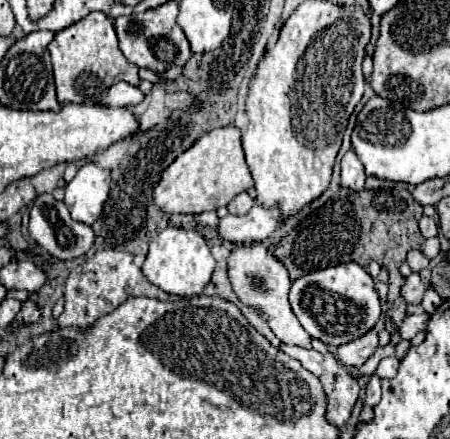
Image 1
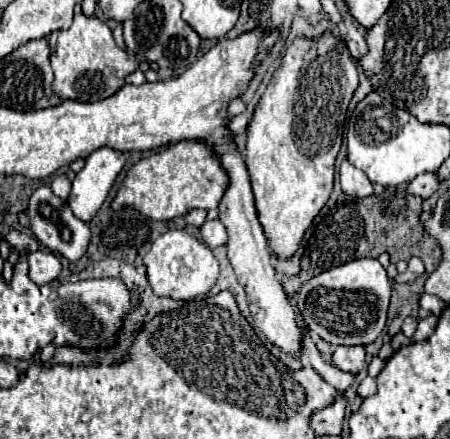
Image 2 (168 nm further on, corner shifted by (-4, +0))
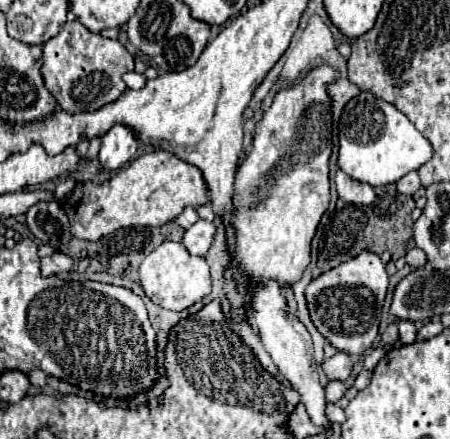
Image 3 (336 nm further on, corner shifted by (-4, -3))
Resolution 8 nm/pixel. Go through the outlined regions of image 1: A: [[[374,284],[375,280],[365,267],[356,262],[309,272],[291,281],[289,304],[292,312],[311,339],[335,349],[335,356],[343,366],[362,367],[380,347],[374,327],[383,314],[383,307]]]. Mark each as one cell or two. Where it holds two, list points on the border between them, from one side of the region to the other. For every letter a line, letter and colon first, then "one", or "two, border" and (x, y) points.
A: two, border (373, 329), (369, 329), (358, 337), (334, 348)

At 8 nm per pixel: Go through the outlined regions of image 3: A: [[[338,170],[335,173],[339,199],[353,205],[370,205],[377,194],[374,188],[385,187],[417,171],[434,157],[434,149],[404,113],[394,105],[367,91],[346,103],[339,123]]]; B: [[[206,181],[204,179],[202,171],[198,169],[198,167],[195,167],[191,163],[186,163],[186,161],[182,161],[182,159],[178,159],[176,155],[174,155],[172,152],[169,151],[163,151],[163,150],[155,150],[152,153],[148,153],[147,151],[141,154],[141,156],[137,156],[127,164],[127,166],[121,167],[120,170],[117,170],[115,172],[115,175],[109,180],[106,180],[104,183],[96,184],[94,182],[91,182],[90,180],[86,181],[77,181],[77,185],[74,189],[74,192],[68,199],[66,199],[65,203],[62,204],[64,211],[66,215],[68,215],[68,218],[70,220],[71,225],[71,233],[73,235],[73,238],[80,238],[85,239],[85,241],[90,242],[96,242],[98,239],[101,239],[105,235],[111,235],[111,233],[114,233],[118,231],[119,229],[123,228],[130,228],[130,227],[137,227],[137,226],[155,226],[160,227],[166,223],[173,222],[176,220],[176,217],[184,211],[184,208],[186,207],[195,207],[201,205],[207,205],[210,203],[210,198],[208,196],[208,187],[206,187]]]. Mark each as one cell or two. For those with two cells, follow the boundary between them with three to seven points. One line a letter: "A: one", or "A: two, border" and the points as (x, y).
A: two, border (340, 170), (343, 170), (357, 180), (368, 183), (373, 188)
B: one

